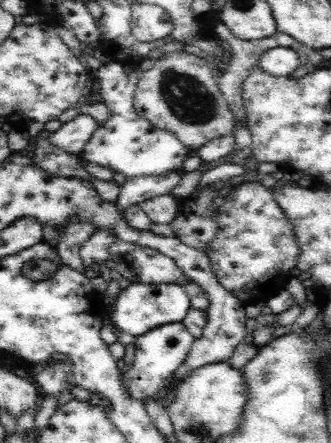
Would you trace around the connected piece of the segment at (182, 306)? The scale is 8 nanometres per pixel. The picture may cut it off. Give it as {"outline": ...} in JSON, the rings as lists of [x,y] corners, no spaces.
{"outline":[[[140,282],[131,283],[127,288],[122,288],[116,297],[112,300],[112,303],[108,305],[107,319],[109,323],[114,325],[117,329],[120,329],[122,333],[130,333],[134,337],[144,335],[147,331],[166,325],[168,323],[183,323],[186,313],[191,309],[190,296],[184,291],[184,287],[180,285],[168,285],[162,283],[162,285],[153,285]]]}

